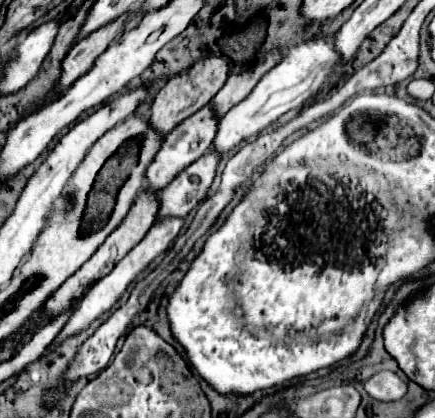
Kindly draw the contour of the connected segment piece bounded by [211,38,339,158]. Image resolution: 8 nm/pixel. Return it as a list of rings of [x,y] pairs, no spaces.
[[[315,38],[307,40],[295,48],[291,48],[283,60],[273,66],[251,90],[247,98],[243,98],[237,106],[233,106],[219,122],[215,140],[211,144],[211,150],[217,152],[221,158],[231,154],[241,142],[257,138],[267,126],[271,126],[279,116],[293,108],[301,108],[309,98],[313,98],[319,88],[325,84],[333,62],[337,62],[337,52],[333,50],[331,38]]]

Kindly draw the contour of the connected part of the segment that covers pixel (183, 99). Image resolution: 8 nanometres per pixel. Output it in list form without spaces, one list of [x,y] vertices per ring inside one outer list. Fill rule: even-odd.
[[[213,56],[213,58],[205,58],[199,60],[191,70],[173,76],[155,96],[153,104],[151,104],[151,114],[149,114],[149,126],[157,128],[157,132],[161,132],[161,136],[165,138],[177,124],[181,124],[185,118],[189,118],[191,114],[195,114],[197,110],[201,110],[203,106],[209,104],[209,100],[219,92],[219,88],[225,84],[229,74],[229,64],[225,58],[221,56]]]

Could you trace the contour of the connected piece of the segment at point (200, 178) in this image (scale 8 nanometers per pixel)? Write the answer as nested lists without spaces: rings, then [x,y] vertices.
[[[207,152],[197,162],[187,166],[159,196],[157,218],[185,218],[197,208],[213,182],[215,168],[219,164],[213,152]]]

